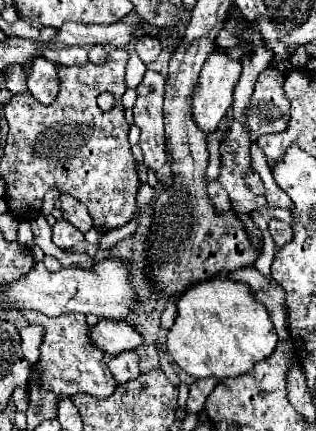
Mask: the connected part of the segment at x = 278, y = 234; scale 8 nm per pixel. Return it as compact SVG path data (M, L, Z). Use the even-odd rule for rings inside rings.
M279 219L269 221L269 233L271 233L273 241L277 243L277 247L283 247L285 243L289 243L293 239L291 227L285 221L279 221Z

